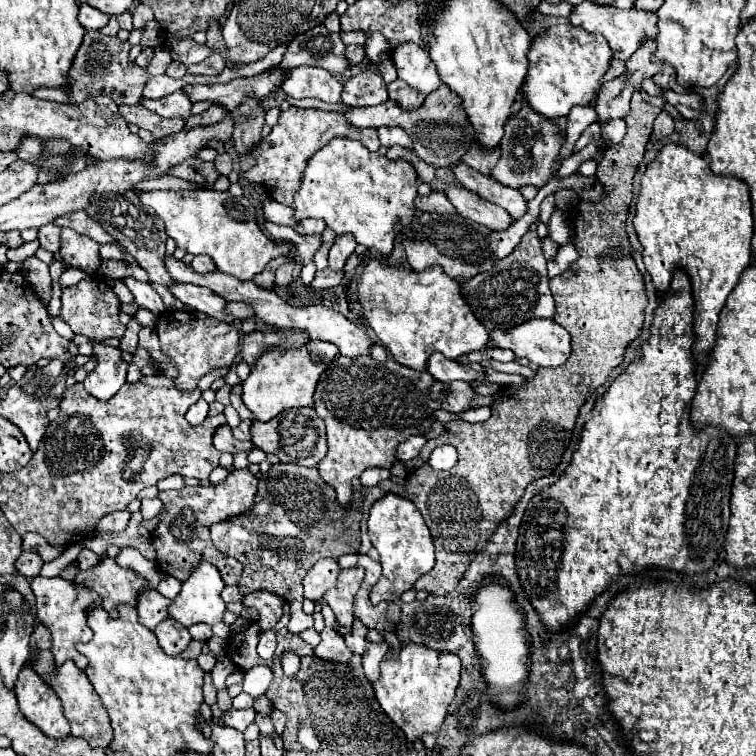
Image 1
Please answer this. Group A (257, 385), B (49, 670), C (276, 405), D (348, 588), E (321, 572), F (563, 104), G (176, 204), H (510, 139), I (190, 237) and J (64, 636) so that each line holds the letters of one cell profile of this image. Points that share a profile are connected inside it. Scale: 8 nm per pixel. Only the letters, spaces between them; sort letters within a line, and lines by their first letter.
A C
B
D
E
F
G I
H
J

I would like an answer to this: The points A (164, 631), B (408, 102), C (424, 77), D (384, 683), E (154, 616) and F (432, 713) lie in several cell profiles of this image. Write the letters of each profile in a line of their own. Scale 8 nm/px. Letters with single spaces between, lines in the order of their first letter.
A
B
C
D F
E

